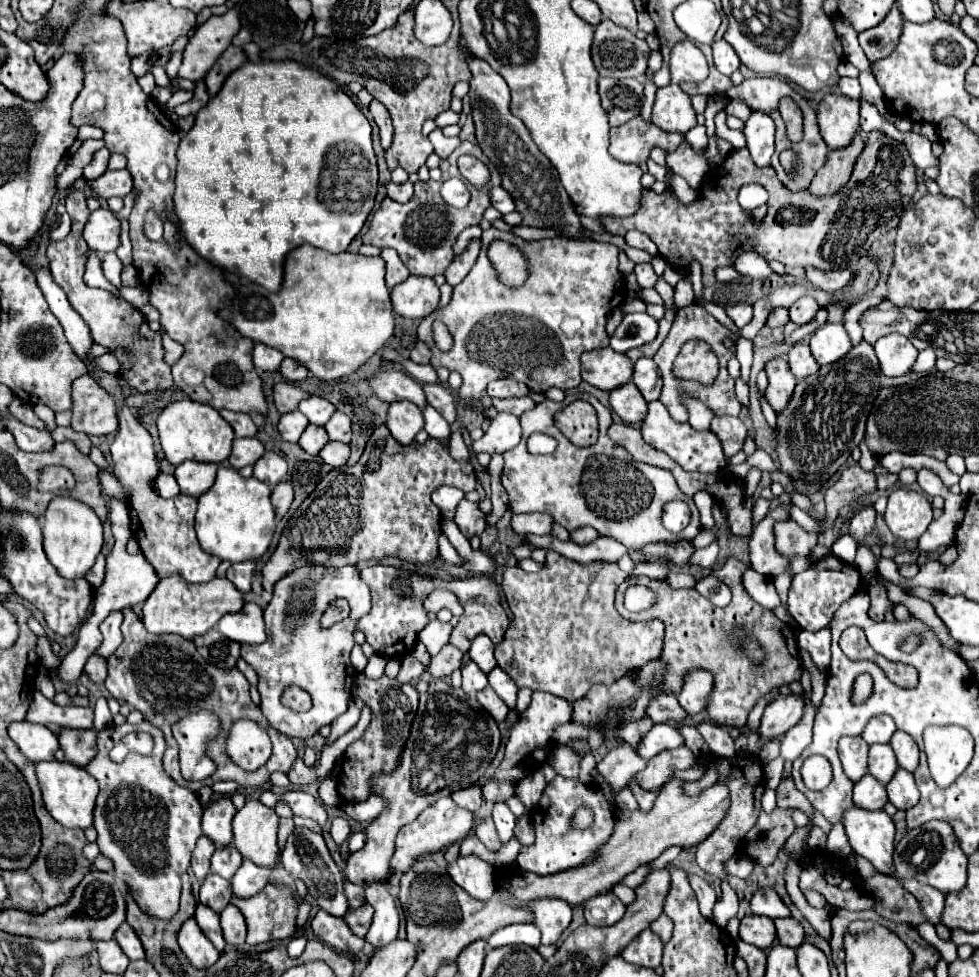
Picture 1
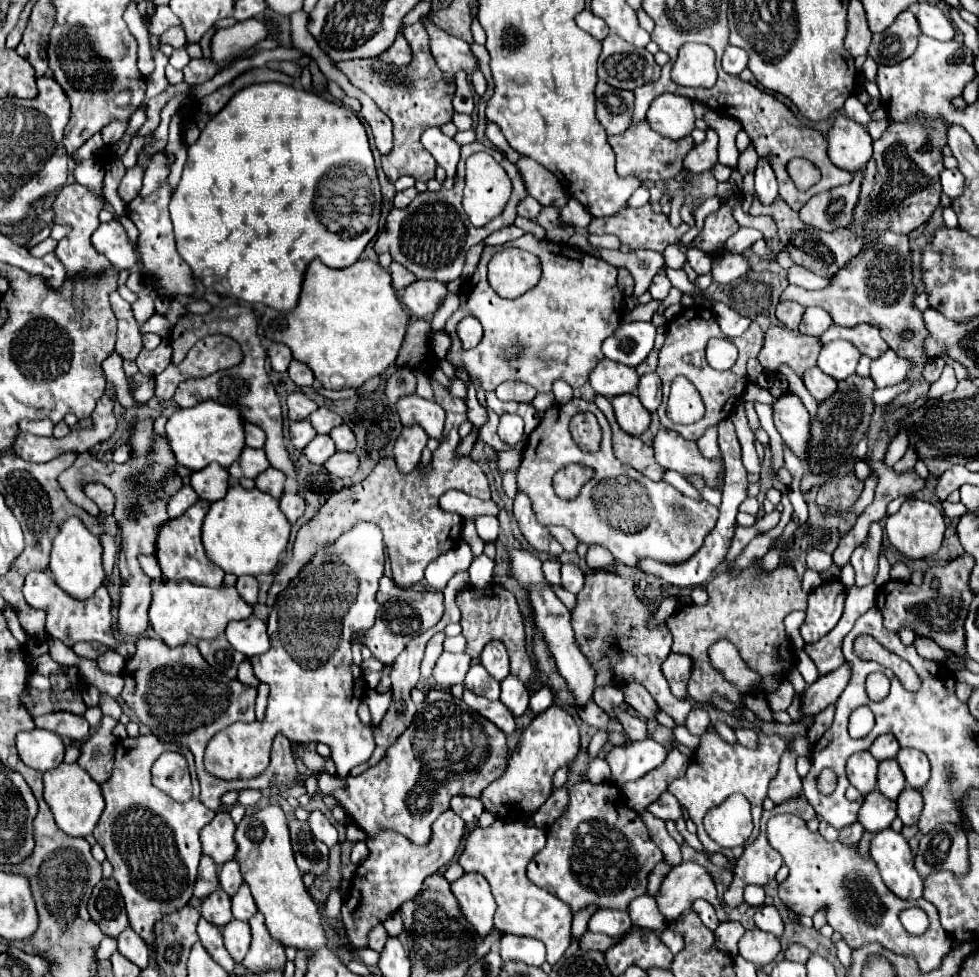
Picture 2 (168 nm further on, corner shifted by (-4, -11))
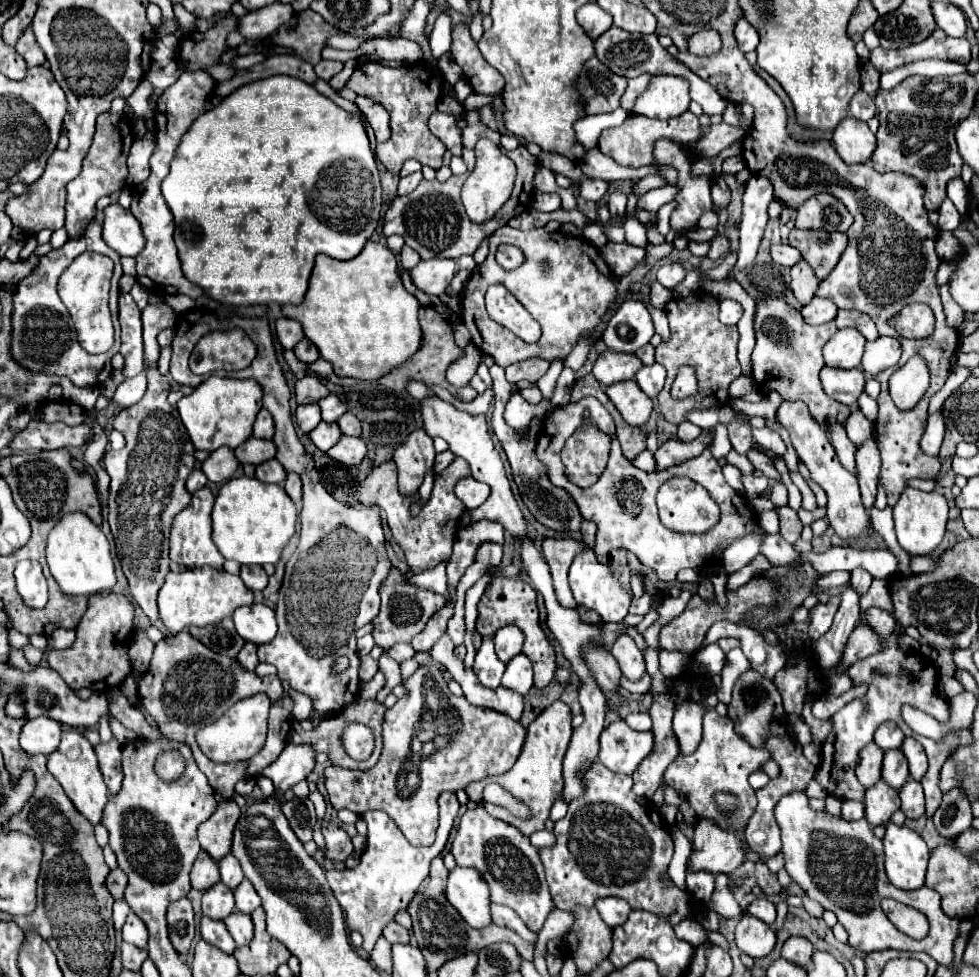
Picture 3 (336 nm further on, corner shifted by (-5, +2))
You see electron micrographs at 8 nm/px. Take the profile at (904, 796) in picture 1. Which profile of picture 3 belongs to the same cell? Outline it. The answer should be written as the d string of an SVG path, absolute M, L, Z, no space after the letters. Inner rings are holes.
M909 778L899 790L899 798L901 798L901 810L905 812L907 818L919 818L925 812L921 782Z

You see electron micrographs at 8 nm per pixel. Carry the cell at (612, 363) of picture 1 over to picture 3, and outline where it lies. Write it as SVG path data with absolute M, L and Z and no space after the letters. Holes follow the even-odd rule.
M605 350L603 354L599 354L595 366L593 366L593 376L609 386L615 382L623 382L623 380L633 380L637 370L641 368L641 360L635 354L623 354L623 352L613 352L613 350Z

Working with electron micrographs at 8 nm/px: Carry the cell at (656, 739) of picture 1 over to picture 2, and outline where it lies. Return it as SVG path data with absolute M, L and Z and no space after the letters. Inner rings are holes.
M652 737L642 741L632 741L626 747L612 747L606 753L606 761L612 771L612 781L622 785L626 781L636 781L648 771L656 769L666 759L666 747L656 743Z

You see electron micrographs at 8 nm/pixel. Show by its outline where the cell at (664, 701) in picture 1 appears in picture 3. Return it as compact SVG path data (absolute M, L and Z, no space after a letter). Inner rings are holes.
M627 634L619 636L617 642L611 648L611 654L619 662L619 668L621 668L623 676L627 680L637 682L637 680L643 678L643 674L645 674L645 658L643 658L643 652L637 648L637 644L633 642L631 636L627 636Z

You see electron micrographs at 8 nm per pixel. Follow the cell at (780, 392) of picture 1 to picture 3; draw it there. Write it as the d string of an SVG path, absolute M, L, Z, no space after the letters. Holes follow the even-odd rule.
M785 400L779 410L777 410L777 420L781 422L781 426L785 426L791 434L791 442L793 448L797 452L797 456L803 460L803 464L809 468L811 478L827 492L827 518L829 518L829 526L841 536L841 538L861 538L865 536L865 530L869 526L869 514L861 502L861 494L859 494L859 484L855 474L851 474L849 470L843 468L843 464L839 462L835 448L831 446L825 430L815 422L815 418L811 418L807 406L799 400Z

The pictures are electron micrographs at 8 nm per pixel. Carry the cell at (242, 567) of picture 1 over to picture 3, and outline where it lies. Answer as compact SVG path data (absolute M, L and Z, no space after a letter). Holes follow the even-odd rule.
M241 566L241 572L239 572L241 580L245 582L245 586L253 592L257 590L263 590L267 586L267 574L261 566Z

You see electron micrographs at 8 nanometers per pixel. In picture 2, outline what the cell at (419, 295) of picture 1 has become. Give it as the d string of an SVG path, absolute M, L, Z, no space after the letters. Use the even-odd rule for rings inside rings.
M420 279L414 281L410 287L406 287L402 295L402 303L420 319L430 319L434 311L444 303L448 289L446 283L432 281L432 279Z

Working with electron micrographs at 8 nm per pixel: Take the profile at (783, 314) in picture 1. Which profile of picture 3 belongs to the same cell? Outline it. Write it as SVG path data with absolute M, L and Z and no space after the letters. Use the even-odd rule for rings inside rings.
M805 260L797 262L791 268L791 290L799 304L807 304L815 296L817 286L819 286L819 278Z

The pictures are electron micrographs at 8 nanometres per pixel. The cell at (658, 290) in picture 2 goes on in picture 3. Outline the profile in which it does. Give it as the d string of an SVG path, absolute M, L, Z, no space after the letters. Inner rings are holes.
M665 262L657 270L657 282L661 282L669 290L673 290L683 278L685 278L685 270L681 268L681 264L675 262Z

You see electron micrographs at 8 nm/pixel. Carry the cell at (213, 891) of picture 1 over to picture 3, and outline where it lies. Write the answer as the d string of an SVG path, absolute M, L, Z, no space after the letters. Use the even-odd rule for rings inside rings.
M217 882L209 890L203 892L203 914L213 920L223 920L235 910L233 892L223 886L223 882Z

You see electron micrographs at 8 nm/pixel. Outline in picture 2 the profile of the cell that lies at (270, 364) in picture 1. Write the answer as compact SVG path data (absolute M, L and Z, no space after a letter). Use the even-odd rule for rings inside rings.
M272 343L268 349L268 357L270 357L270 365L274 371L286 371L292 361L292 351L288 345Z

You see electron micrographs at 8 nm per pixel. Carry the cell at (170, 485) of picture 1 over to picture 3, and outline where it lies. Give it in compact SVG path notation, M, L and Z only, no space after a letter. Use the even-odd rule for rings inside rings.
M195 468L191 474L189 474L189 478L187 478L187 492L195 492L195 490L199 490L199 488L203 488L207 484L207 478L205 478L205 474L199 470L199 468Z

